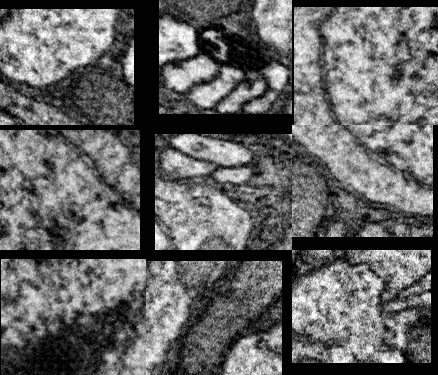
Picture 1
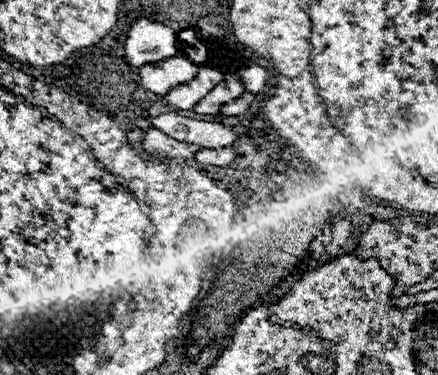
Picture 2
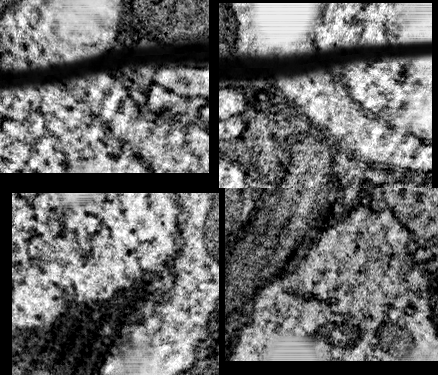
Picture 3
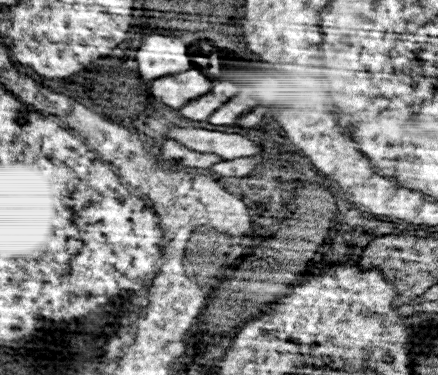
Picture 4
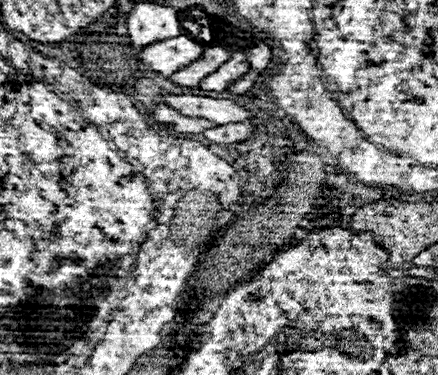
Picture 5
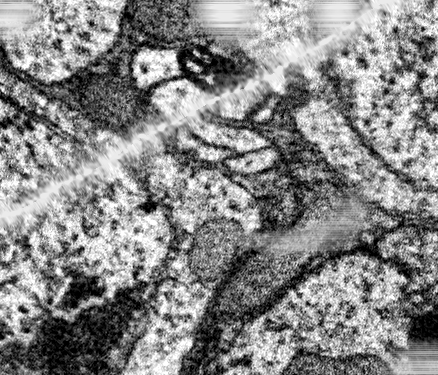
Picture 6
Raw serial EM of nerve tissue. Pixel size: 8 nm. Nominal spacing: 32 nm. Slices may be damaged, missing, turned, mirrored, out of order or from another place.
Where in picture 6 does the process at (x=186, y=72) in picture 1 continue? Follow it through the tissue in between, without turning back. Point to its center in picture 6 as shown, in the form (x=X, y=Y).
(x=173, y=98)

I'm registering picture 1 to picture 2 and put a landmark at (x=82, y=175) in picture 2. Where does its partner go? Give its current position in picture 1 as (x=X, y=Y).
(x=88, y=191)

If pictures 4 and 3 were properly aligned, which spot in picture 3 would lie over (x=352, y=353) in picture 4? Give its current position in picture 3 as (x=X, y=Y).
(x=372, y=306)

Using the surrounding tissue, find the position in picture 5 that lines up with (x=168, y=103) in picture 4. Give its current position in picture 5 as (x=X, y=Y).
(x=157, y=68)

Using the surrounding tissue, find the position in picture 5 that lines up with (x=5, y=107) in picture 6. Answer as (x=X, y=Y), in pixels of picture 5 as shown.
(x=2, y=65)

